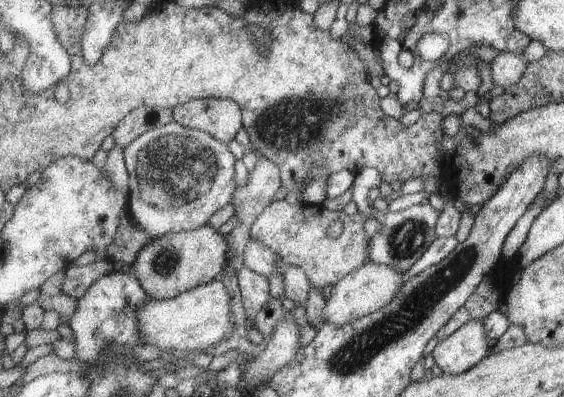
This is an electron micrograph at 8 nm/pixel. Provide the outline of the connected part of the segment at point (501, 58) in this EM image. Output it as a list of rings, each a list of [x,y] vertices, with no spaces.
[[[500,51],[491,61],[494,82],[504,89],[516,84],[528,68],[528,62],[522,54]]]

